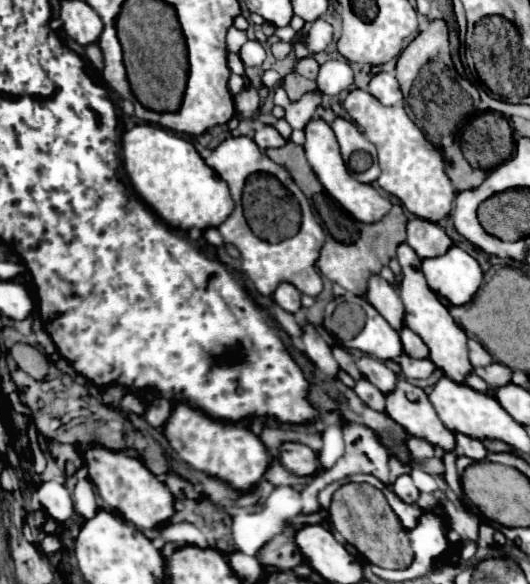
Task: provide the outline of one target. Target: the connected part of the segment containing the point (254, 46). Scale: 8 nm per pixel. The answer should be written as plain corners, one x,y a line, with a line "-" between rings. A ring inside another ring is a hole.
246,41
242,45
242,49
238,51
238,55
242,57
244,65
248,65
248,67
258,67
266,59
266,51
260,45
260,41

